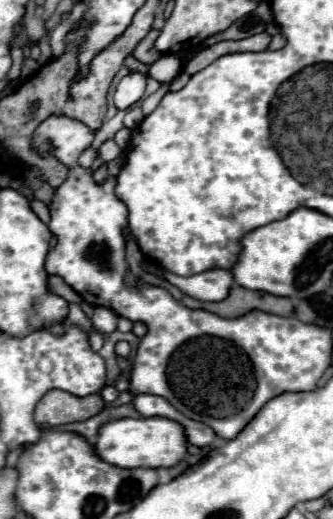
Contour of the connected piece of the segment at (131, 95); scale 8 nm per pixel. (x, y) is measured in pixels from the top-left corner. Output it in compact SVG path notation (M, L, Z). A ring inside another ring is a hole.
M129 73L127 77L121 79L121 83L117 85L115 91L115 107L121 109L129 109L133 103L137 103L141 99L145 91L145 75L141 73Z

